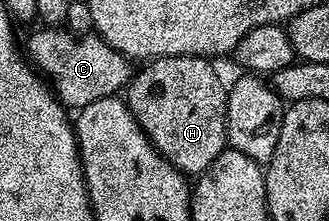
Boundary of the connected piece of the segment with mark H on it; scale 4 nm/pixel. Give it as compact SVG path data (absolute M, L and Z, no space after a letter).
M178 54L172 58L157 58L146 63L144 70L136 69L130 82L125 87L125 101L127 107L131 110L131 115L139 121L139 126L145 133L147 139L155 145L155 151L162 154L184 174L184 176L198 176L204 170L209 168L209 164L213 164L213 160L217 160L219 153L228 145L227 141L227 92L228 87L223 86L223 82L219 79L219 74L214 70L212 63L205 58L196 58L194 54Z

